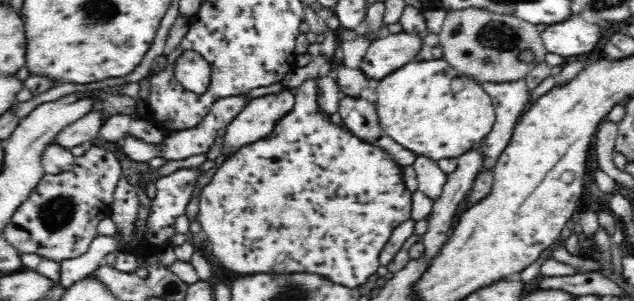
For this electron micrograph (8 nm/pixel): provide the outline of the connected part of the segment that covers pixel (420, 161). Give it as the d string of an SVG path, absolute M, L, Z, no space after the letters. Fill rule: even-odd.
M418 156L412 165L418 177L418 190L433 200L441 195L448 173L434 159Z

